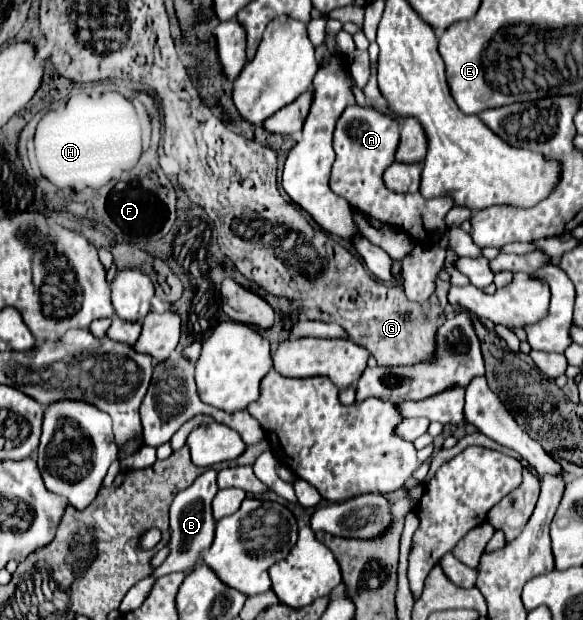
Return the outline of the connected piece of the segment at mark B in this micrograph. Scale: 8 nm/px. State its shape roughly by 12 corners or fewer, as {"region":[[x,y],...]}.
{"region":[[207,468],[171,504],[161,578],[191,568],[211,546],[217,472]]}

